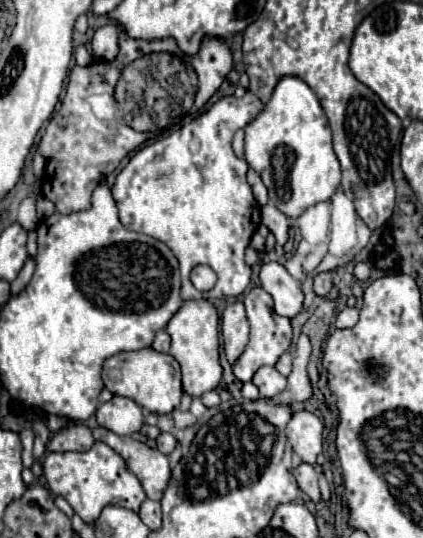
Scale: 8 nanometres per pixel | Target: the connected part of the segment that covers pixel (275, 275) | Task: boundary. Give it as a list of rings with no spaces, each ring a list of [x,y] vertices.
[[[267,262],[259,272],[259,284],[273,296],[273,310],[279,316],[295,318],[303,306],[303,292],[301,284],[279,264]]]

